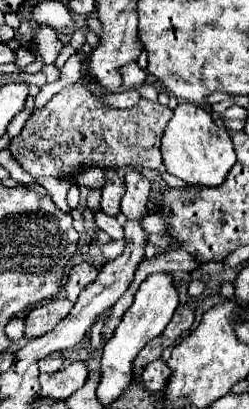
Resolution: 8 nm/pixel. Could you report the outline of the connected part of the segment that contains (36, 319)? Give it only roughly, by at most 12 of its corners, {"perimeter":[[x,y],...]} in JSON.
{"perimeter":[[57,297],[25,319],[25,337],[41,337],[67,317],[73,305]]}

